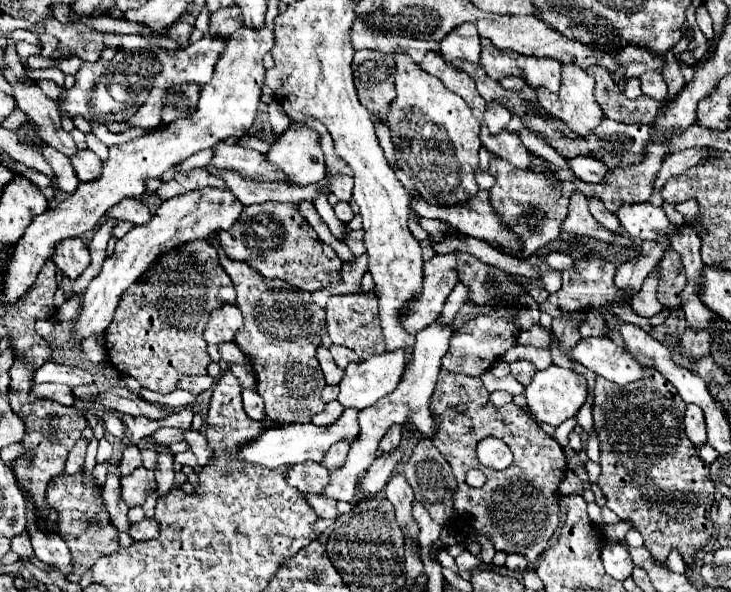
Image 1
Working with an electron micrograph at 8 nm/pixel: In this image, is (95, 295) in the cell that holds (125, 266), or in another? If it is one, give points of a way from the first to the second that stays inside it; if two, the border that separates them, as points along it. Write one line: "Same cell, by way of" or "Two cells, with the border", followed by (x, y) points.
Same cell, by way of (107, 279)

